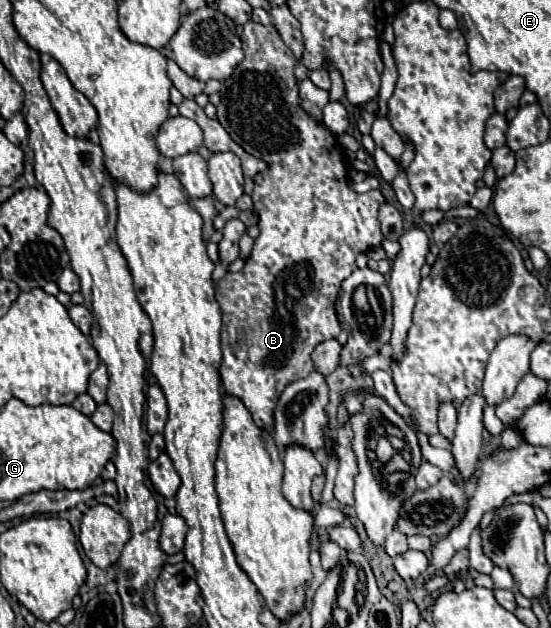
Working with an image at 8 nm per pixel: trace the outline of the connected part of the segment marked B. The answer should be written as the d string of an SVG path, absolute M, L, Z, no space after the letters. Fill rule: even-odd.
M248 20L244 24L242 40L246 58L234 74L224 80L218 122L246 152L264 158L268 170L254 178L256 186L252 202L258 214L260 236L254 240L252 254L240 272L228 272L220 282L216 282L216 300L222 308L220 376L224 392L238 396L260 428L272 430L272 412L282 390L290 382L306 378L314 370L310 356L316 344L338 338L342 330L334 310L340 284L354 272L358 252L368 252L382 244L384 236L380 232L378 208L384 202L384 196L380 190L370 190L366 194L350 190L348 168L340 148L334 148L332 134L300 108L294 78L296 56L282 42L278 30ZM274 172L280 174L270 182Z

